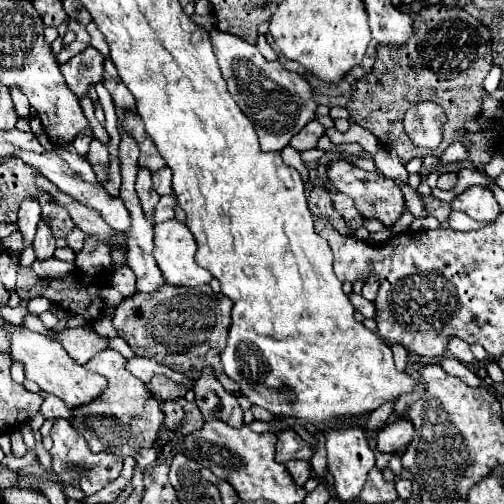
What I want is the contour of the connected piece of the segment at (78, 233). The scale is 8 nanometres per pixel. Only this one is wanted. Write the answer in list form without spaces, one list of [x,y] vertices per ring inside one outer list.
[[[74,227],[74,229],[68,233],[68,237],[66,237],[66,243],[68,243],[68,247],[70,247],[70,249],[74,249],[74,251],[80,251],[80,249],[82,249],[82,245],[84,245],[84,239],[86,239],[86,233],[84,233],[82,229]]]

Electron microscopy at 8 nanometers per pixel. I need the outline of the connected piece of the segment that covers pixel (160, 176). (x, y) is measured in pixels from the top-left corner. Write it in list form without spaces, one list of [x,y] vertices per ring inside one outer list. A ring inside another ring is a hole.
[[[168,167],[156,171],[156,173],[152,175],[152,187],[154,187],[154,191],[156,191],[158,195],[172,193],[172,183],[170,183],[170,179],[172,179],[172,173],[168,171]]]

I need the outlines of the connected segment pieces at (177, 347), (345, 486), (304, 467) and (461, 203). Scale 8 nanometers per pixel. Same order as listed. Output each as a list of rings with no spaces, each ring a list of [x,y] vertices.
[[[168,283],[160,285],[154,293],[134,293],[132,297],[126,297],[112,317],[114,329],[136,355],[156,359],[192,381],[196,381],[202,369],[210,365],[224,389],[236,393],[240,387],[224,375],[220,363],[220,351],[226,347],[230,321],[232,301],[224,297],[224,293],[214,293],[210,285],[180,287]]]
[[[330,427],[322,431],[326,439],[328,471],[334,477],[334,489],[342,501],[358,499],[368,471],[374,467],[374,451],[370,449],[362,427]]]
[[[288,461],[286,469],[292,475],[292,479],[296,481],[296,485],[304,485],[308,481],[308,477],[312,475],[312,467],[308,461]]]
[[[474,185],[456,195],[456,199],[450,203],[452,209],[466,213],[474,221],[494,221],[500,213],[500,207],[488,187]]]

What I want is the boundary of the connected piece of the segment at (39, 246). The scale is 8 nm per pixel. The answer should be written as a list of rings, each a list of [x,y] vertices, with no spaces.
[[[40,221],[38,223],[36,237],[34,237],[34,253],[36,253],[36,259],[38,261],[50,259],[54,255],[54,249],[56,249],[56,239],[52,237],[48,225],[44,221]]]

